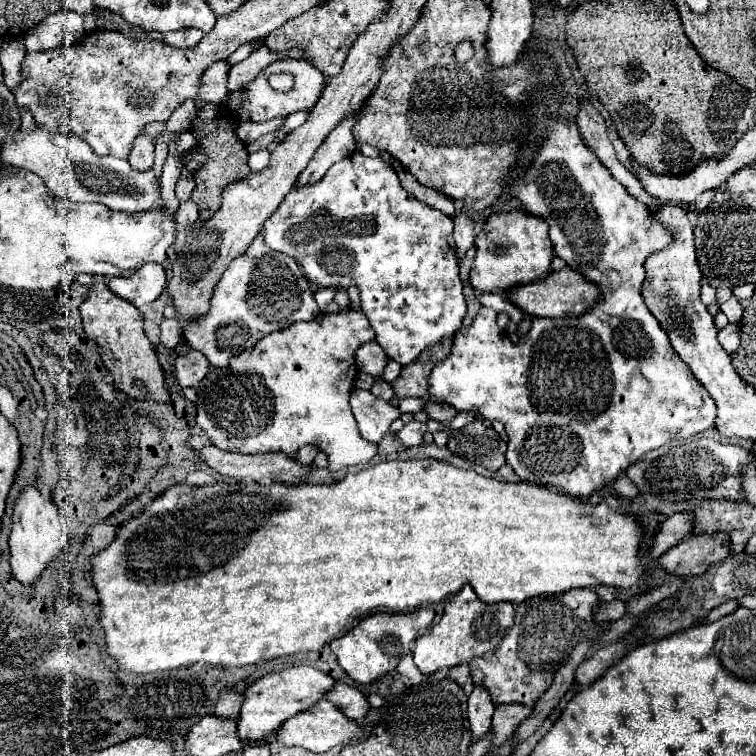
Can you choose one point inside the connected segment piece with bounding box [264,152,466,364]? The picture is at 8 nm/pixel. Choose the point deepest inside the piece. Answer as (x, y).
(357, 226)

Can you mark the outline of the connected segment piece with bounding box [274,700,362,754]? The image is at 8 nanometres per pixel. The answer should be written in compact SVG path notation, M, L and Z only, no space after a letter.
M324 700L324 702L318 702L316 706L312 706L312 710L306 710L304 714L296 714L296 718L290 718L288 722L284 722L284 726L280 730L276 730L274 734L276 734L276 740L284 746L300 746L300 748L320 754L334 746L342 746L342 744L360 740L362 728L358 722L346 718L332 702Z

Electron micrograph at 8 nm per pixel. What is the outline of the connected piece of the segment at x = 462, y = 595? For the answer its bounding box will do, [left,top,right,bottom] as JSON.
[414,586,514,674]

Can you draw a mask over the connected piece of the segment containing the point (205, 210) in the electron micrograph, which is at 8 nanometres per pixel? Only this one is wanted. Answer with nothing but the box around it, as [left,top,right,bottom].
[192,110,250,220]

